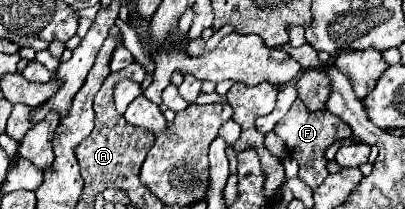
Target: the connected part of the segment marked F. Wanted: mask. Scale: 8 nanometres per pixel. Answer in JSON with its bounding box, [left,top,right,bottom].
[275,99,351,189]

